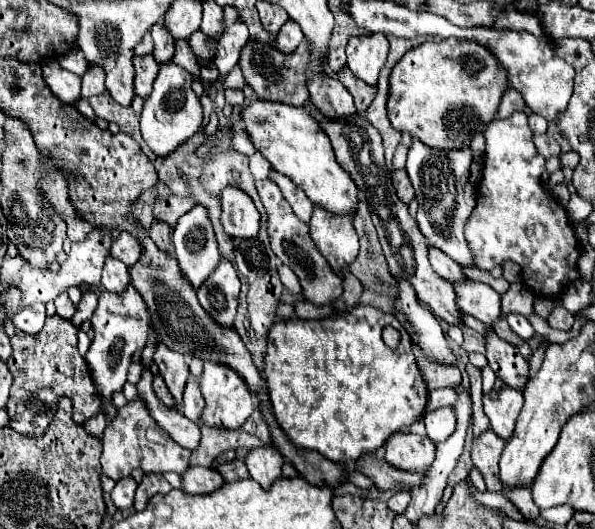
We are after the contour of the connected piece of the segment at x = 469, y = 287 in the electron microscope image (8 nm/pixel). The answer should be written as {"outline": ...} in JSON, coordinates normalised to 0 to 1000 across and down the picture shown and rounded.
{"outline":[[[771,531],[758,535],[765,550],[765,569],[775,588],[795,595],[798,603],[825,614],[832,603],[842,599],[839,584],[839,554],[832,554],[815,535],[798,531]]]}

